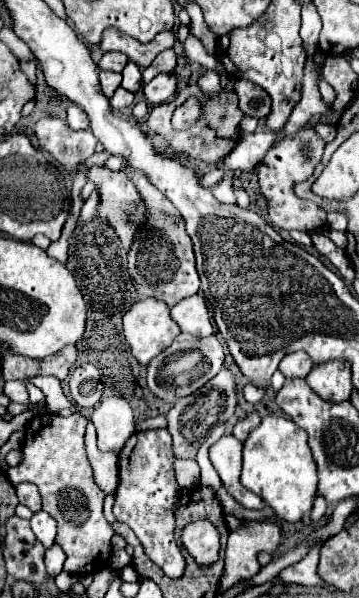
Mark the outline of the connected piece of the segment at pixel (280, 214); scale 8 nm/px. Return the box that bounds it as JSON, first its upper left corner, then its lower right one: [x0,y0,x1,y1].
[259,125,327,233]

